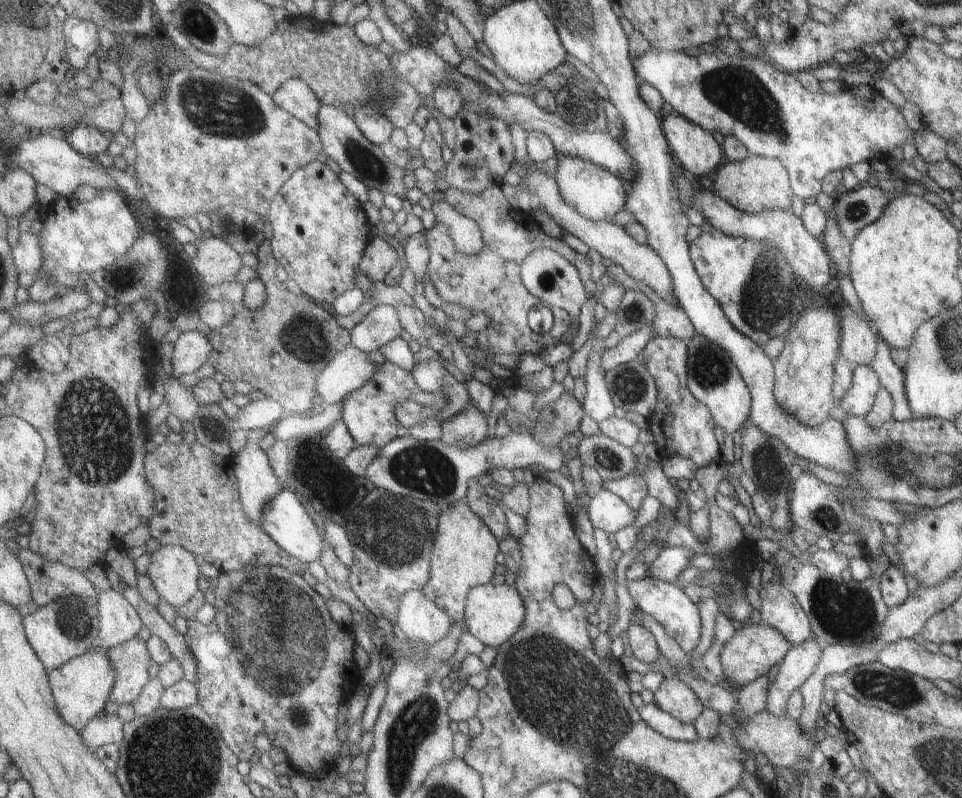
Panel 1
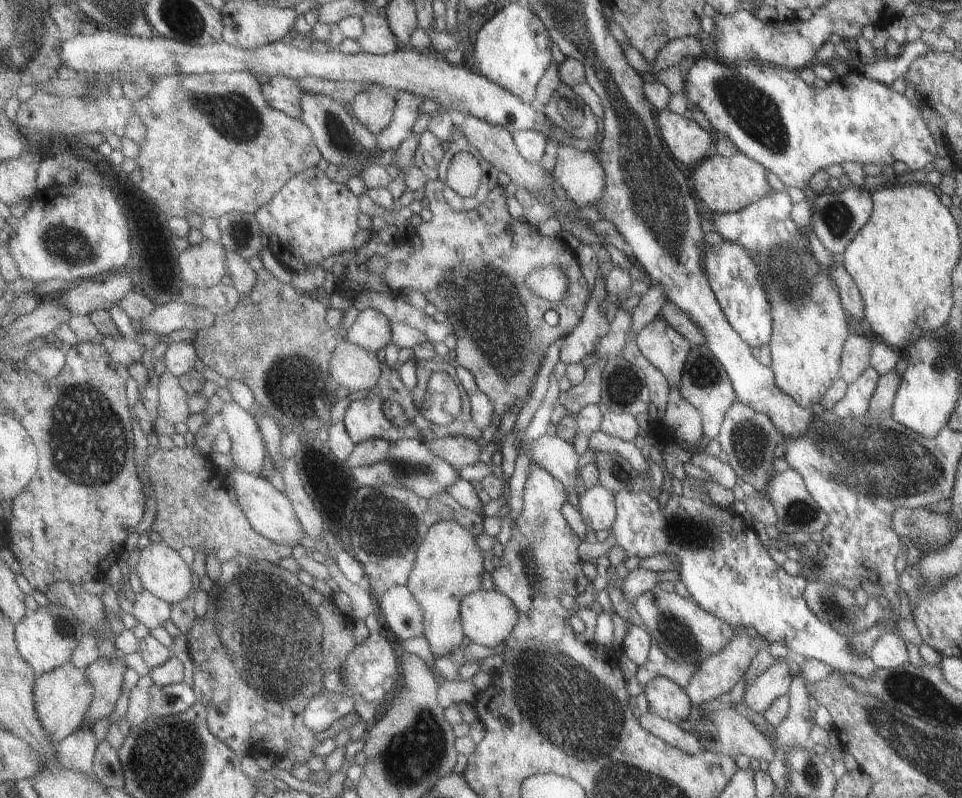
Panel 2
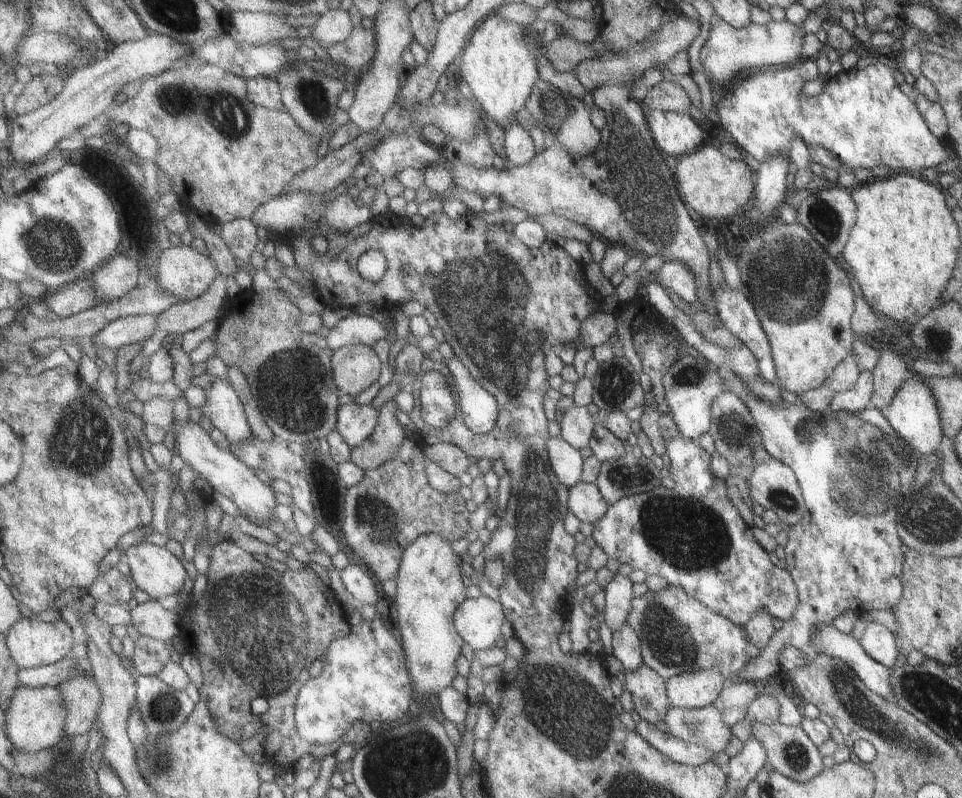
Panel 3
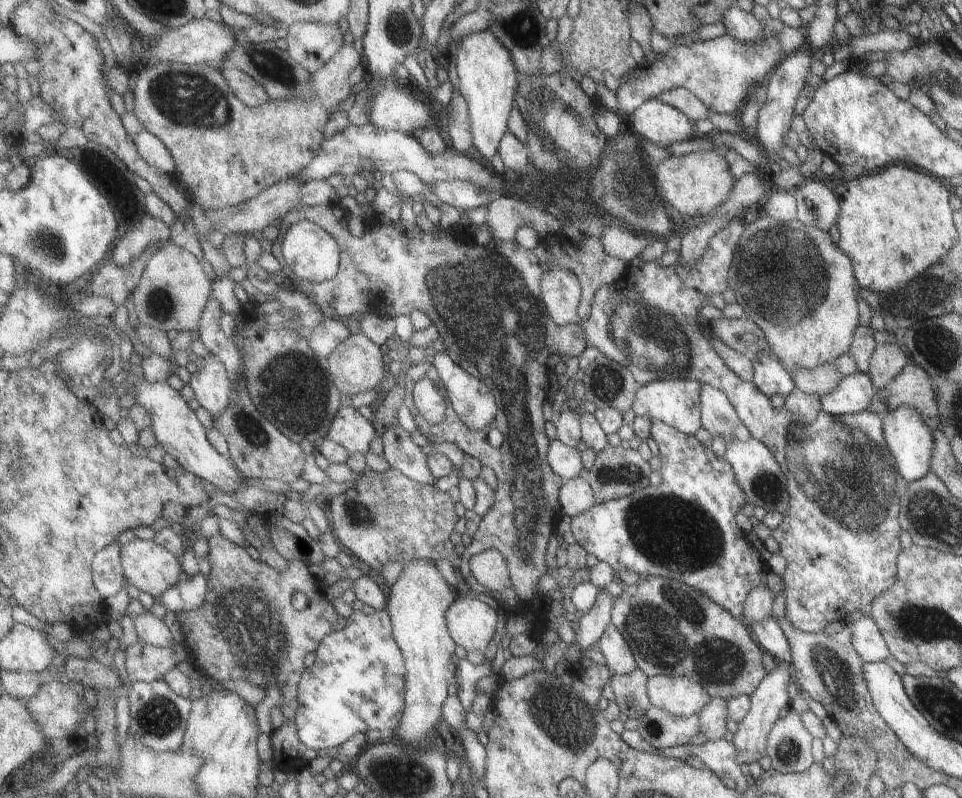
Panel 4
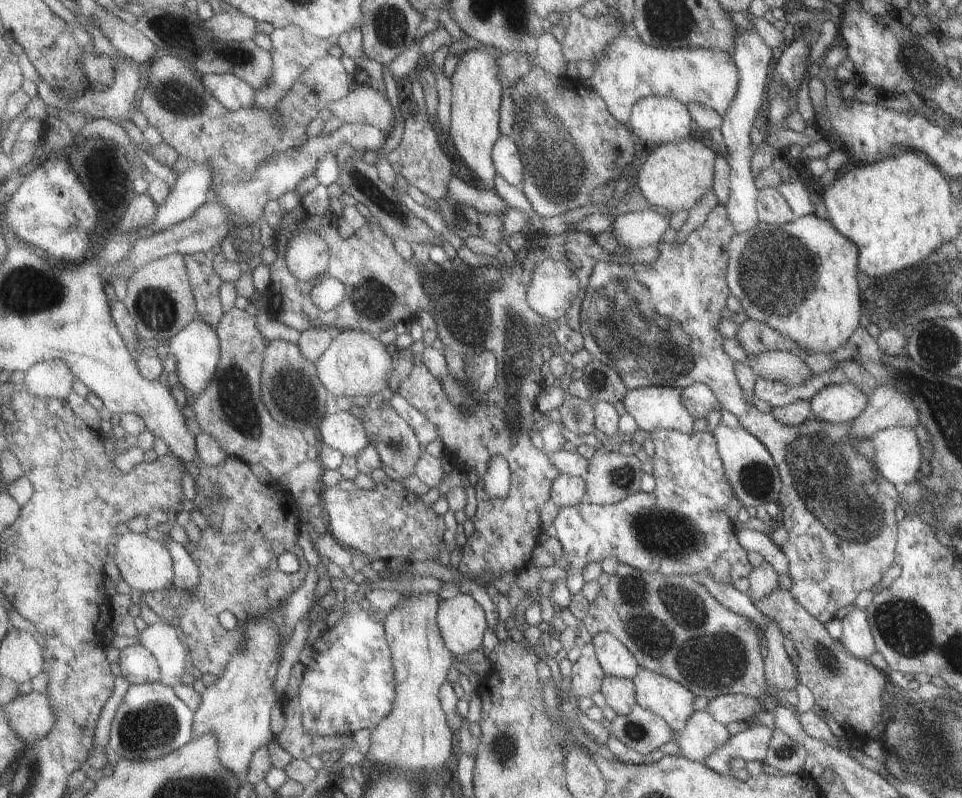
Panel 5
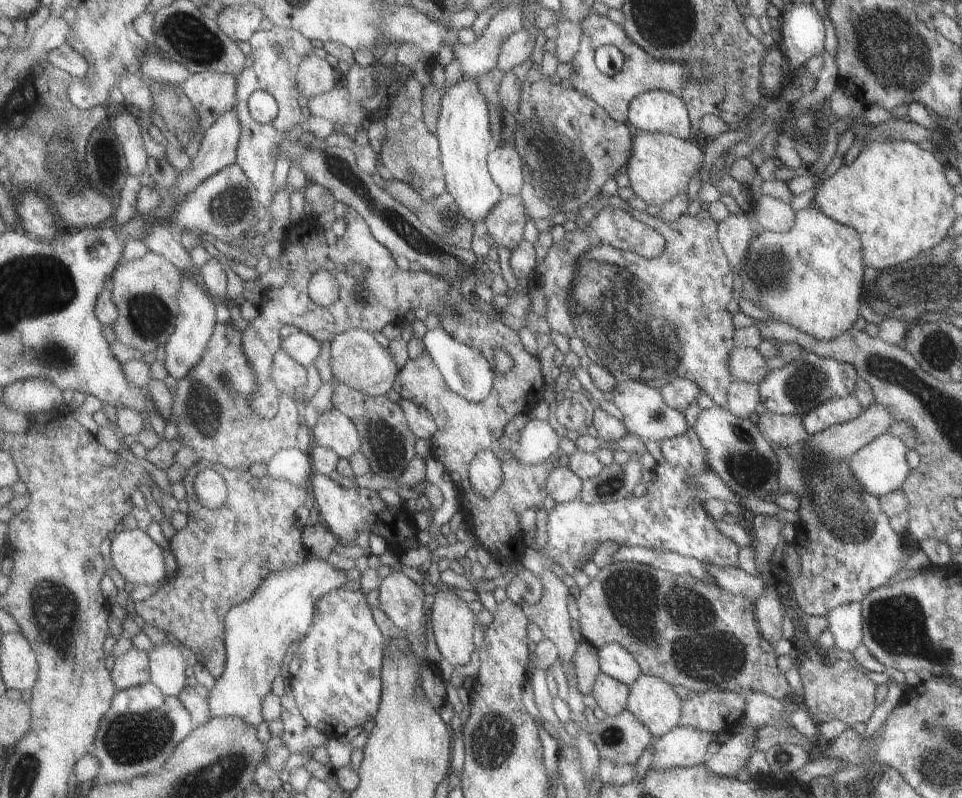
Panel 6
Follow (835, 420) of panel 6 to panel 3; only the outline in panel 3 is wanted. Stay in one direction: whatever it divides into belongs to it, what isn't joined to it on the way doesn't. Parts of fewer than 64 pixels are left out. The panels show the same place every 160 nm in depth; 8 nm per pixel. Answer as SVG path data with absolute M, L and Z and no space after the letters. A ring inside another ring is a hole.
M861 371L851 388L836 392L829 401L830 411L845 411L851 414L867 408L872 395L871 371Z

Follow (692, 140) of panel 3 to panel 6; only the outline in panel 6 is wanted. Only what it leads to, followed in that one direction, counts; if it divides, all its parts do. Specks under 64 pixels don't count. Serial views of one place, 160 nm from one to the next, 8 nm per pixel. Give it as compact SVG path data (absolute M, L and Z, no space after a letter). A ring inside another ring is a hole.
M651 90L633 98L628 124L633 130L667 132L682 140L693 134L688 106L683 98L667 90Z

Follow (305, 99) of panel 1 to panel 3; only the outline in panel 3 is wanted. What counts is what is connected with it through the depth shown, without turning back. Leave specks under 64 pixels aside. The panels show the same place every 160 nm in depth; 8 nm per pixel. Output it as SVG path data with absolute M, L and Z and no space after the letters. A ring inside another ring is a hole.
M246 77L248 97L255 104L285 111L287 110L282 94L282 88L277 78Z

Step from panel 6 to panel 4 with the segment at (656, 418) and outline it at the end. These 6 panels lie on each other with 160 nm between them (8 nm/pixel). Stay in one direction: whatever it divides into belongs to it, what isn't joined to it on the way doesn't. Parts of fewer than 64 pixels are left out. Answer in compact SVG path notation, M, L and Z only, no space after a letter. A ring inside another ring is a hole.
M663 379L641 384L632 410L636 417L646 416L653 422L661 421L677 428L681 432L693 435L703 427L700 396L704 383L691 379Z

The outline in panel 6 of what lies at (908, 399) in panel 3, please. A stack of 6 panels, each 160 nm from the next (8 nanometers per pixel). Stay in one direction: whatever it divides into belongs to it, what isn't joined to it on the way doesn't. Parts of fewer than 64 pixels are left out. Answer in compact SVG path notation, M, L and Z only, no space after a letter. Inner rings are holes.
M882 433L848 458L849 472L853 476L853 482L859 484L861 492L871 494L875 498L899 489L910 470L905 460L907 450L907 446L901 440L897 440L891 434Z

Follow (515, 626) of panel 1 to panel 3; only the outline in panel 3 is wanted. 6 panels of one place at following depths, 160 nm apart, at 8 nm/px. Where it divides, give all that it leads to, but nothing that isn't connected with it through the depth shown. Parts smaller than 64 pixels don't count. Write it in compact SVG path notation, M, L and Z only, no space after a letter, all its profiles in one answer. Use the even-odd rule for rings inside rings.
M482 594L460 604L454 624L464 642L477 652L497 646L505 618L504 606L493 597Z

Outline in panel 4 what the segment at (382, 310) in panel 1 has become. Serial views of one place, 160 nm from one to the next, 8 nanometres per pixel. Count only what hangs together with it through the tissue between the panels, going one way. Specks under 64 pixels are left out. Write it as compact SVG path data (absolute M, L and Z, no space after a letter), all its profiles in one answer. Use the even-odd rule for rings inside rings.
M329 319L321 321L307 336L312 349L319 357L328 357L342 342L345 342L351 334L347 329L347 321L340 319Z

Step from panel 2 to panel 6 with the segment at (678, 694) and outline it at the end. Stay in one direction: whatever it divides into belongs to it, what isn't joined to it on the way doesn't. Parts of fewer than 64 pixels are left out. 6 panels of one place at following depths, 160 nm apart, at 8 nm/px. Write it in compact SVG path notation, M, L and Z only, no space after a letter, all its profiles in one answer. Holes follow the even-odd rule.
M600 673L591 695L607 716L621 715L626 710L632 686Z

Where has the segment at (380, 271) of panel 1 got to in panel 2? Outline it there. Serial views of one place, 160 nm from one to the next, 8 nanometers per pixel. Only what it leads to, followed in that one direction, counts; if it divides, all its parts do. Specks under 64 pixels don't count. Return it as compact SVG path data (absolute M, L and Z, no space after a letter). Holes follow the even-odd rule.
M437 178L437 182L435 182L437 186L441 186L435 194L433 194L433 198L429 202L433 216L432 219L428 222L421 223L416 231L416 235L419 236L421 242L419 244L419 248L413 248L413 244L410 243L408 239L401 239L399 241L399 246L397 248L389 248L387 244L383 244L383 240L379 238L377 234L375 234L374 238L371 239L367 244L363 244L359 250L355 253L355 257L353 260L349 261L347 265L345 265L345 278L339 279L337 284L337 291L343 291L347 293L352 299L356 298L360 292L370 290L370 291L377 291L380 293L403 293L404 291L408 290L418 290L421 292L428 303L433 303L439 311L443 312L447 315L448 320L451 320L452 324L455 325L457 337L457 347L455 348L457 352L457 364L461 365L462 367L467 368L473 373L475 376L477 384L479 388L489 396L494 404L494 411L491 422L484 428L484 429L477 429L477 430L465 430L465 420L453 420L448 425L438 425L433 424L431 421L428 421L425 416L419 413L413 420L412 424L415 425L420 431L423 436L423 440L425 441L432 441L433 439L443 438L445 435L455 435L455 436L466 436L471 437L473 440L476 440L481 446L486 446L489 442L493 442L495 440L495 434L497 434L497 428L499 428L499 424L501 424L501 420L503 420L503 416L513 408L513 406L517 406L517 402L521 402L524 404L529 400L529 396L531 396L531 391L533 390L533 384L535 384L535 378L537 378L537 372L539 372L539 368L541 368L541 362L543 362L543 356L545 356L545 352L549 350L549 346L553 344L553 342L557 342L559 338L565 338L570 332L574 331L574 328L581 322L583 316L583 310L585 310L585 306L587 306L587 298L589 298L589 294L591 294L592 286L587 282L585 276L583 276L583 271L581 270L581 265L576 257L576 251L570 245L565 244L565 242L557 237L556 235L553 236L546 236L539 232L539 229L536 226L533 226L527 223L524 220L518 221L515 220L508 209L508 198L505 196L505 190L501 185L495 187L491 194L488 196L488 199L480 204L475 210L472 211L456 211L449 203L448 200L445 198L444 192L444 182ZM375 255L385 256L388 260L387 266L385 270L381 272L381 274L373 274L370 271L370 268L367 266L367 261L369 258ZM552 264L559 265L570 278L570 287L569 292L565 295L565 298L560 302L551 302L550 300L544 299L543 297L537 296L530 288L527 286L526 278L539 267L549 266ZM549 310L554 310L559 314L558 323L555 326L550 326L545 322L545 314L549 312Z

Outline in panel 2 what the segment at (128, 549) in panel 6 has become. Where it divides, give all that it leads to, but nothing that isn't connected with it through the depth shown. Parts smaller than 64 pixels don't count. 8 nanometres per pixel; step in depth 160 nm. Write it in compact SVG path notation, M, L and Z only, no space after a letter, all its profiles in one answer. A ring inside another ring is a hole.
M157 538L140 552L135 571L141 580L143 590L152 592L172 605L189 598L195 588L191 565L187 566L177 549Z

